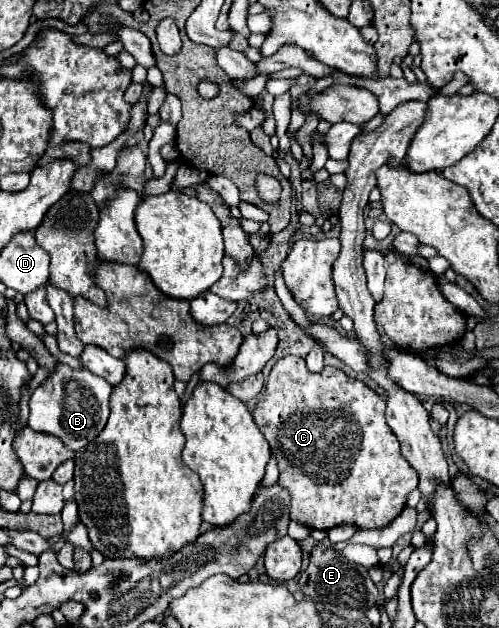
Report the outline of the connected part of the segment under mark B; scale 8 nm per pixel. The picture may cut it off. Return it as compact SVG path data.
M59 363L55 371L49 373L47 381L31 393L29 427L33 431L55 435L65 443L65 447L69 447L69 451L77 451L93 441L105 427L111 391L113 387L89 369L71 369L69 365Z

